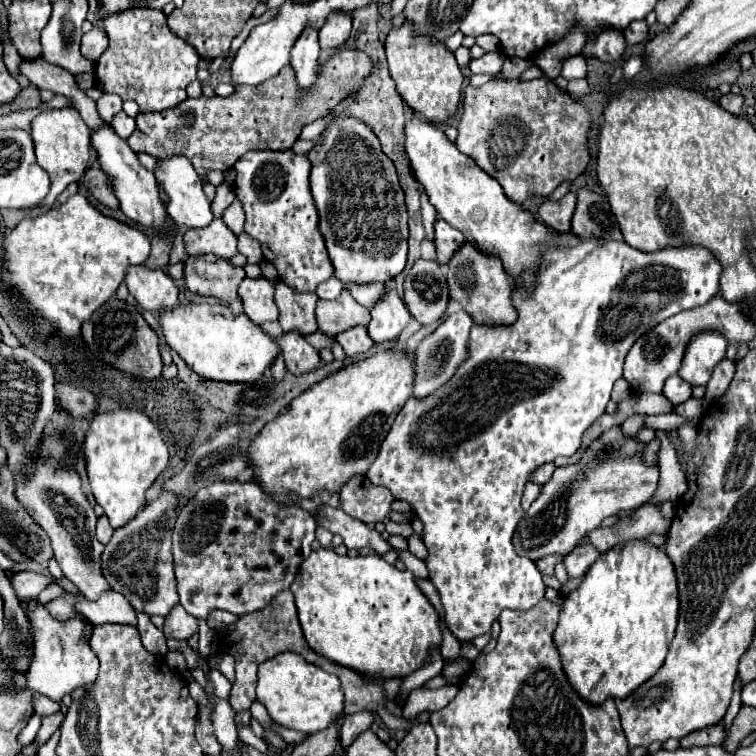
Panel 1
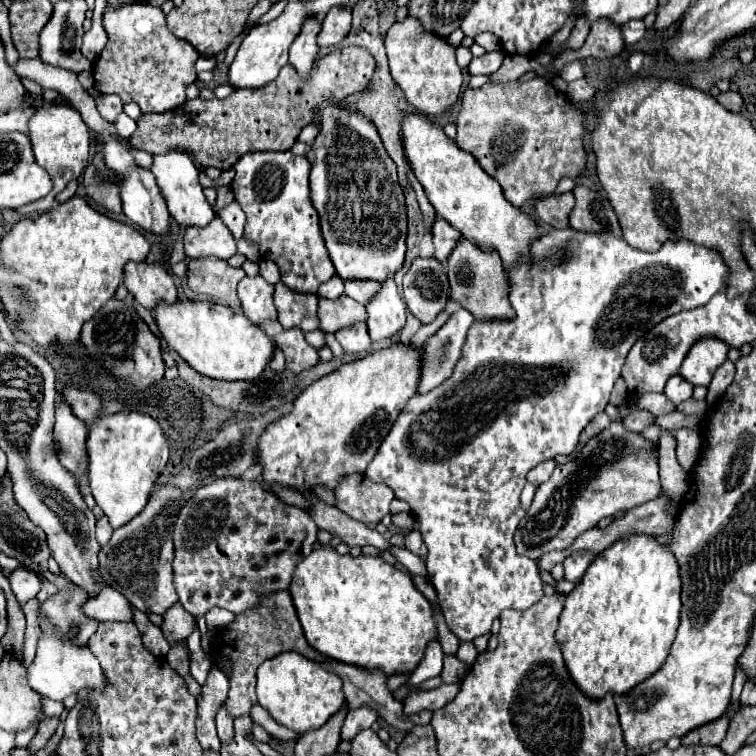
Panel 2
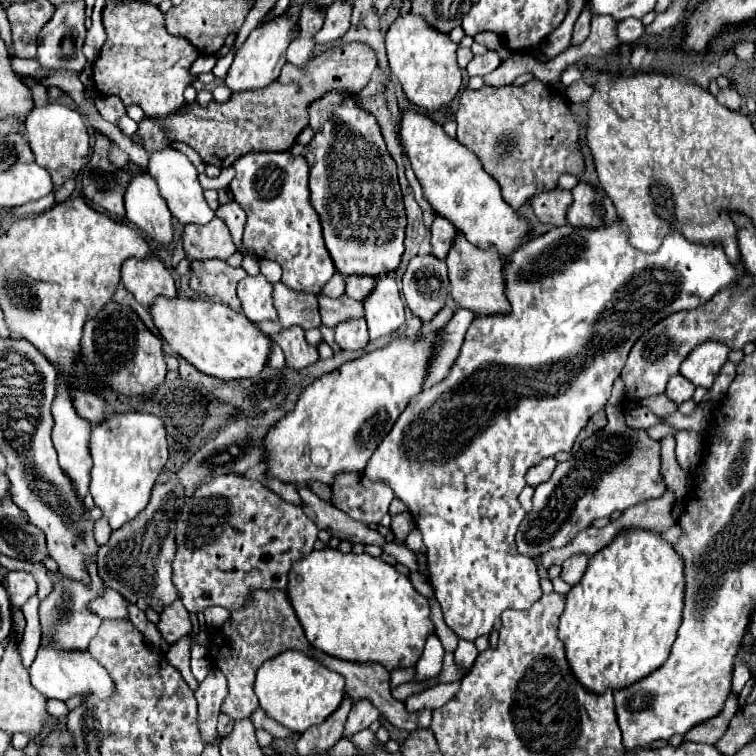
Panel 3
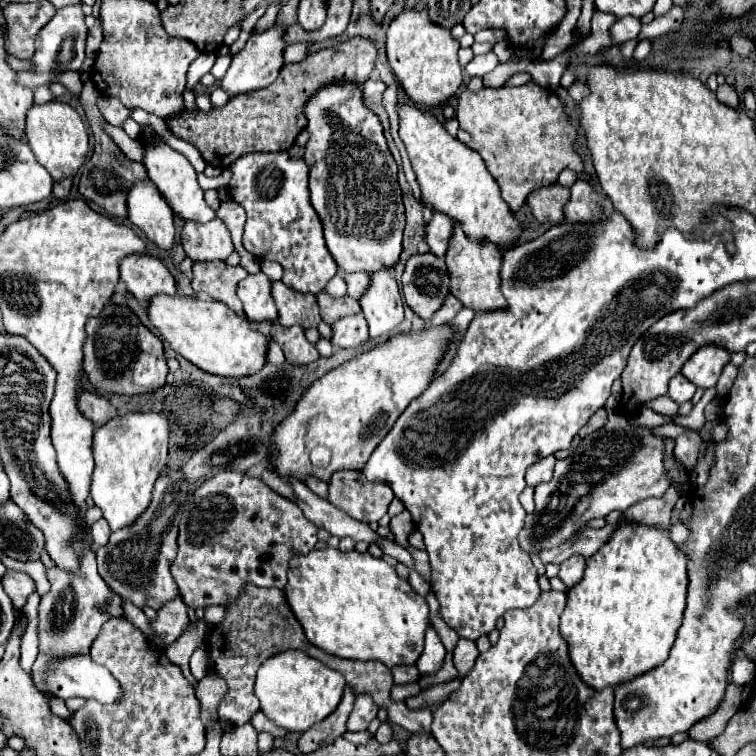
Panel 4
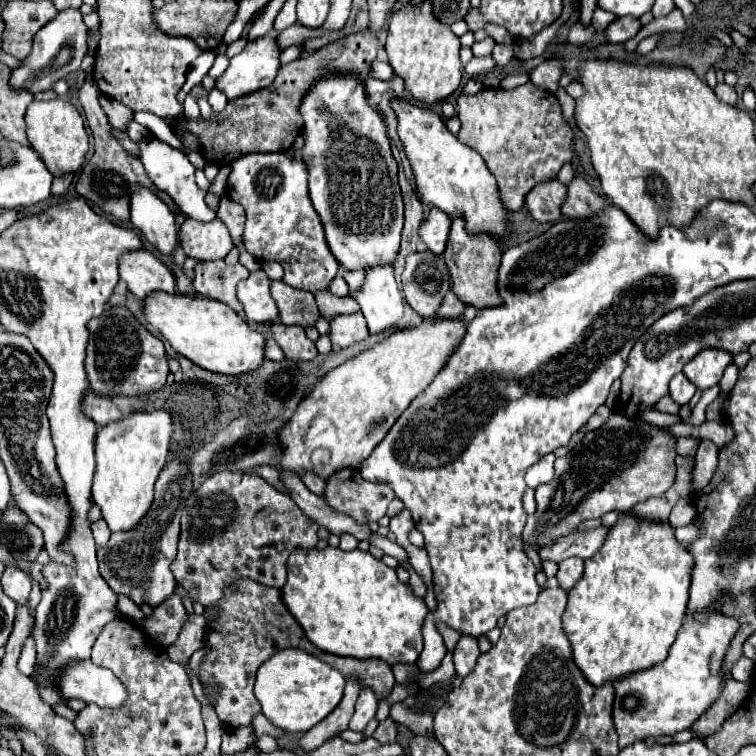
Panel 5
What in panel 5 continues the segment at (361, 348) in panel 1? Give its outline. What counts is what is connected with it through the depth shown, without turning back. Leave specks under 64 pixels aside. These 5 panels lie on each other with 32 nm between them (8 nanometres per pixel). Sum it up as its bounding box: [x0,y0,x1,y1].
[330,312,368,348]

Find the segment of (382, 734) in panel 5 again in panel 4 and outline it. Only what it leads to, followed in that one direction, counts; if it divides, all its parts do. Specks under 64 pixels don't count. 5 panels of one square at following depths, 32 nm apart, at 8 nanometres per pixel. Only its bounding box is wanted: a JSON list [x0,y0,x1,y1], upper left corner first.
[374,721,393,744]

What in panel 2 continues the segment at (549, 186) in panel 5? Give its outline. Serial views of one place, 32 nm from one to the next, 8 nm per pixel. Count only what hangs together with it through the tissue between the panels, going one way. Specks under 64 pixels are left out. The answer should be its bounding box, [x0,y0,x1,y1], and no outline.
[536,192,574,228]

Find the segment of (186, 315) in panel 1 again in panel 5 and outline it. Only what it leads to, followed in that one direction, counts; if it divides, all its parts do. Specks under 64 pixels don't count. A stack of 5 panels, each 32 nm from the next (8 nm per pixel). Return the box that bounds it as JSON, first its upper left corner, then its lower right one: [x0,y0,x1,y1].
[144,292,266,376]

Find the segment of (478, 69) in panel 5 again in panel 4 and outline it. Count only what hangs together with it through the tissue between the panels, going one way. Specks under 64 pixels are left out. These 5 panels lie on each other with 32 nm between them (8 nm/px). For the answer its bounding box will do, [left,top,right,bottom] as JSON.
[466,52,498,76]

